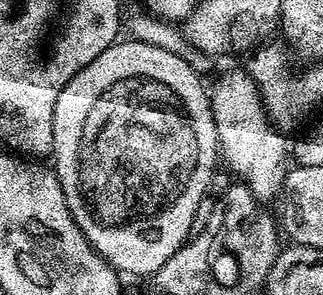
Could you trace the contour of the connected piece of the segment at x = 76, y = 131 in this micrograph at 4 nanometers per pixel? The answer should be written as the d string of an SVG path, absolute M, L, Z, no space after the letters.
M117 41L98 57L90 60L82 70L73 75L62 89L54 109L54 145L52 155L54 170L62 185L62 193L66 197L66 205L82 233L90 241L90 245L99 255L115 267L117 272L128 275L155 276L156 272L170 261L170 257L183 247L192 231L192 222L197 211L201 210L204 194L208 191L208 182L212 179L212 170L218 163L218 144L216 142L216 126L212 116L212 101L206 90L206 83L196 76L196 71L180 55L167 51L164 47L155 47L145 41Z

